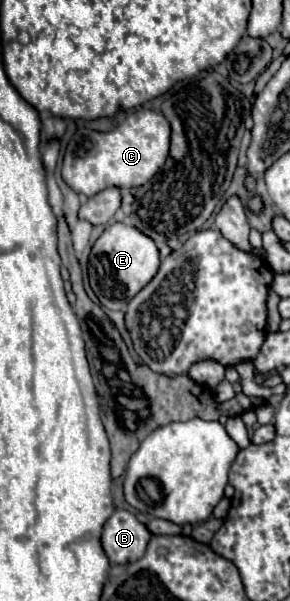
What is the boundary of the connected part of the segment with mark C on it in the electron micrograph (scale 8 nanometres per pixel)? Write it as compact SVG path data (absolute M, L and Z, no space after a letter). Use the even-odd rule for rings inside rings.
M149 109L133 111L121 125L107 133L81 129L67 143L61 177L75 193L87 197L107 187L141 187L165 163L169 155L169 133L167 119Z

